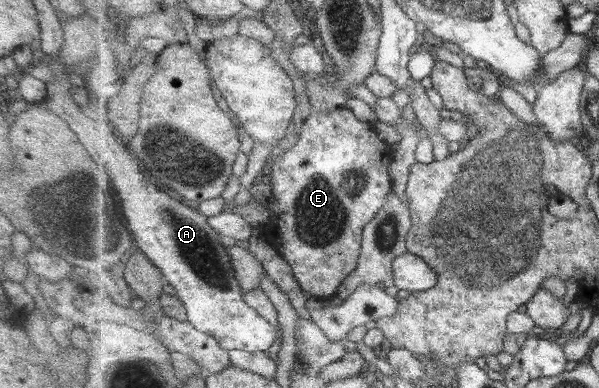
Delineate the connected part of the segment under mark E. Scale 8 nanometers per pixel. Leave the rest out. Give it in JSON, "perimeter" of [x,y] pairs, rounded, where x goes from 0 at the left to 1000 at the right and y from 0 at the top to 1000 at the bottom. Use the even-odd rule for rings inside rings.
{"perimeter":[[[564,276],[551,291],[521,286],[501,332],[501,358],[454,425],[459,523],[446,534],[451,570],[442,601],[487,686],[508,753],[529,771],[561,763],[568,732],[598,693],[606,652],[608,585],[644,531],[656,492],[653,425],[658,379],[631,353],[624,322],[601,312],[586,281]]]}

